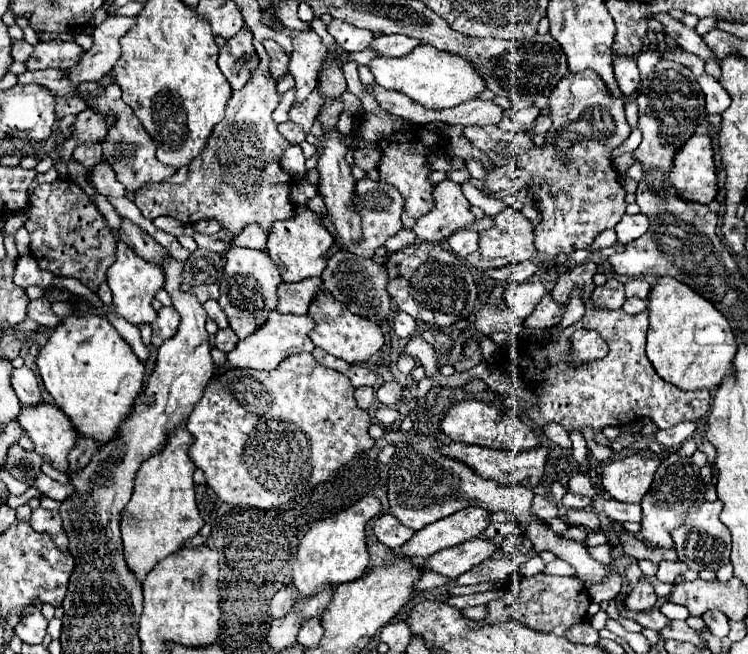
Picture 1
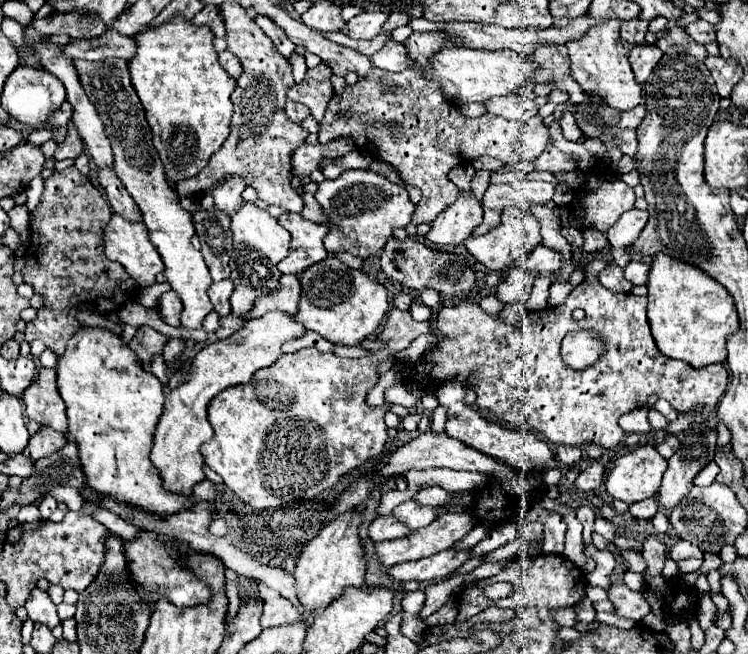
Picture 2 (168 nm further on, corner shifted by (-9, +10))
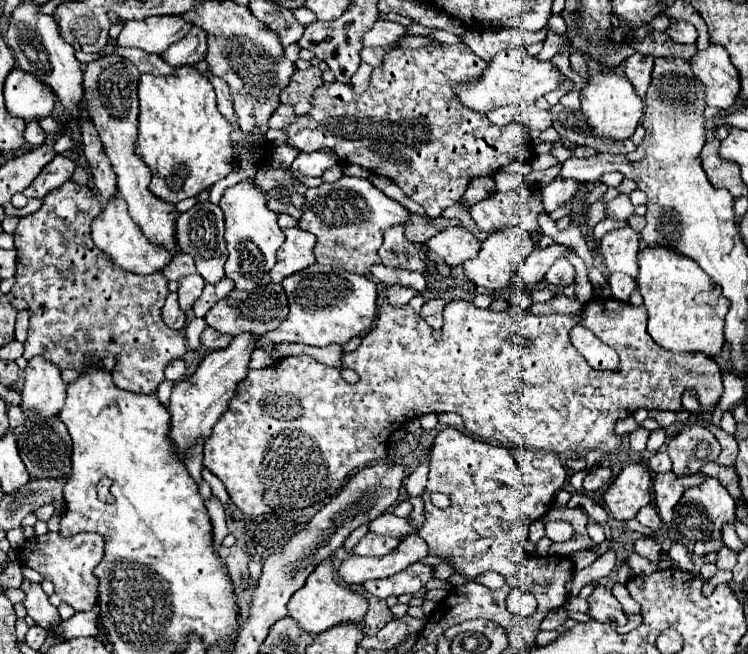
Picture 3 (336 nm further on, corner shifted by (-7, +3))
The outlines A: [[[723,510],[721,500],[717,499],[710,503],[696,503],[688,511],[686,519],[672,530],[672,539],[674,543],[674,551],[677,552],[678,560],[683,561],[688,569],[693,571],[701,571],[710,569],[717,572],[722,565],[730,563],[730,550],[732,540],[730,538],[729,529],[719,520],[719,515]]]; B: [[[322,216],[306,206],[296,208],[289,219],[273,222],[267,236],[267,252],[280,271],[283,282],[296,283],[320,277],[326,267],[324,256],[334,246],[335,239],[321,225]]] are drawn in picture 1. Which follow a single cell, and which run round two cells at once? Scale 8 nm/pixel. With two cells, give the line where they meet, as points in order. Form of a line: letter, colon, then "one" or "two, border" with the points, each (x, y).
A: one
B: one

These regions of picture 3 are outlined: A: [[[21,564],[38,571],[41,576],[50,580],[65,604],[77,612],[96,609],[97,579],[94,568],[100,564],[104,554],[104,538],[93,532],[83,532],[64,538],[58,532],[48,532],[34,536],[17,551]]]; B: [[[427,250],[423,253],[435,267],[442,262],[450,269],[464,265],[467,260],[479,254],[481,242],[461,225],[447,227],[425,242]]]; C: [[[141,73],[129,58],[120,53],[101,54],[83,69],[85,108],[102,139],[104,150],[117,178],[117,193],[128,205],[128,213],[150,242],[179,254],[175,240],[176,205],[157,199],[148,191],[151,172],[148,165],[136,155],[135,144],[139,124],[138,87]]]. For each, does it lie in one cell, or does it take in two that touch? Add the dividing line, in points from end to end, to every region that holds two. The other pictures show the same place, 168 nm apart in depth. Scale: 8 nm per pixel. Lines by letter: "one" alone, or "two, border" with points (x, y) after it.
A: one
B: one
C: one

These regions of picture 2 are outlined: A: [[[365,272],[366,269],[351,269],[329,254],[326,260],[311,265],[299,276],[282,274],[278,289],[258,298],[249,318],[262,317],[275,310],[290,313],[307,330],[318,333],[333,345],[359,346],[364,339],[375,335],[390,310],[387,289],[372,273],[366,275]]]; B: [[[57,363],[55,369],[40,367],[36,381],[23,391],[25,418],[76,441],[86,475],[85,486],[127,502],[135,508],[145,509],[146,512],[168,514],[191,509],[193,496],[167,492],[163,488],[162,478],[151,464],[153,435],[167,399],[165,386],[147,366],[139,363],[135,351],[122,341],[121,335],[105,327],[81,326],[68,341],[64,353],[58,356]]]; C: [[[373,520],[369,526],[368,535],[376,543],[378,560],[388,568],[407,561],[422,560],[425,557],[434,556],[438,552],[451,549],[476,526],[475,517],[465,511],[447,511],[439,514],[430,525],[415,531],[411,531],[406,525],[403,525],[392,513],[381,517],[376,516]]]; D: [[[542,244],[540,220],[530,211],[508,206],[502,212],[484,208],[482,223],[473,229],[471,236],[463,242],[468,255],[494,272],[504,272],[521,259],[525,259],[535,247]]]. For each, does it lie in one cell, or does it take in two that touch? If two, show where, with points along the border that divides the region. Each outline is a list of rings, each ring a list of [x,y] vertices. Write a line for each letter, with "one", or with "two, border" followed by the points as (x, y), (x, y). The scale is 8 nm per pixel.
A: two, border (299, 276), (301, 293), (298, 309), (295, 314)
B: two, border (55, 369), (56, 388), (65, 405), (69, 436)
C: two, border (411, 532), (397, 539), (380, 540), (377, 544)
D: two, border (501, 212), (498, 224), (484, 234), (471, 236)

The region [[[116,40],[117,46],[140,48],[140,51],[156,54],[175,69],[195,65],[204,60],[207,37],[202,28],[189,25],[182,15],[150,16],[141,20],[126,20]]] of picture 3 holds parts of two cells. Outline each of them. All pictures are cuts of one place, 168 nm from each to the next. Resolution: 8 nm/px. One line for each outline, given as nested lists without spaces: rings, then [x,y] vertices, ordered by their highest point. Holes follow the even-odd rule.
[[[182,15],[126,20],[116,42],[120,47],[140,48],[140,51],[161,56],[168,47],[182,40],[191,28]]]
[[[192,25],[186,36],[172,44],[164,53],[161,60],[170,64],[175,69],[183,68],[185,65],[195,65],[204,60],[207,49],[207,37],[202,28]]]

